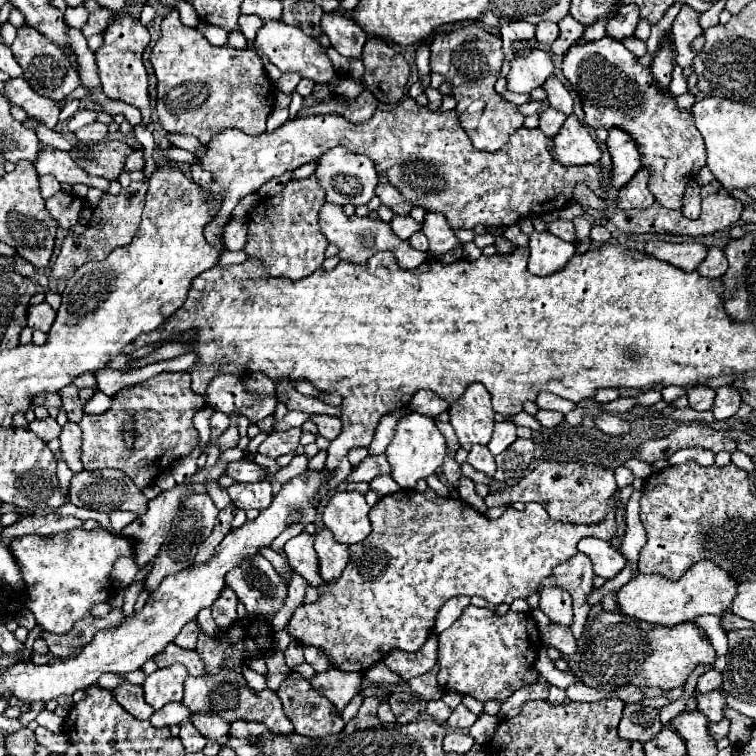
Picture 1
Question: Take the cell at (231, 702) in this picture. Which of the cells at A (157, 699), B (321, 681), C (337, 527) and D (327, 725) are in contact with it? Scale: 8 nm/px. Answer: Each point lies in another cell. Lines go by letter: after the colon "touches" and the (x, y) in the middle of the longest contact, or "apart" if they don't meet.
A: touches (184, 688)
B: apart
C: apart
D: touches (285, 713)

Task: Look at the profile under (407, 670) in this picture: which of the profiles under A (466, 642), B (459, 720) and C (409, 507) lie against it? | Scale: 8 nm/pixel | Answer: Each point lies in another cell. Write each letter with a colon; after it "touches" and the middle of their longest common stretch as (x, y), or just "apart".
A: touches (436, 648)
B: apart
C: touches (408, 651)

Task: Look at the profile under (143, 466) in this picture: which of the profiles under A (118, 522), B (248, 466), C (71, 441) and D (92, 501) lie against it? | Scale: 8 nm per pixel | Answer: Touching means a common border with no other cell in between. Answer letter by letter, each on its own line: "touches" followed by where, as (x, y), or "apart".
A: apart
B: apart
C: touches (81, 453)
D: touches (117, 469)

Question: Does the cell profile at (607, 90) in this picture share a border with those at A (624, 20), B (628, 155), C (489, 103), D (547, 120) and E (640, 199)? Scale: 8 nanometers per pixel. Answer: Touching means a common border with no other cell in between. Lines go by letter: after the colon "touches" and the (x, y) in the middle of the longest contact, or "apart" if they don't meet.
A: touches (613, 38)
B: touches (630, 140)
C: apart
D: apart
E: touches (646, 183)

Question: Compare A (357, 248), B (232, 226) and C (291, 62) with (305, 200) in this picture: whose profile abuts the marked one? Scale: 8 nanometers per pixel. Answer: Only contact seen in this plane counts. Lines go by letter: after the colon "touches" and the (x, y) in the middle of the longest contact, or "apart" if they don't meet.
A: touches (319, 225)
B: touches (247, 234)
C: apart

